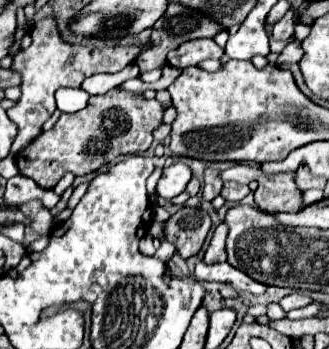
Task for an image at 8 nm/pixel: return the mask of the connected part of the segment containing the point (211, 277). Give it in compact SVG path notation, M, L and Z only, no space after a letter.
M198 262L194 272L196 272L196 280L200 280L200 282L222 282L222 284L230 284L240 290L248 290L252 294L264 294L264 290L268 288L268 286L252 280L250 276L242 274L238 268L230 266L228 262L220 262L220 264Z

